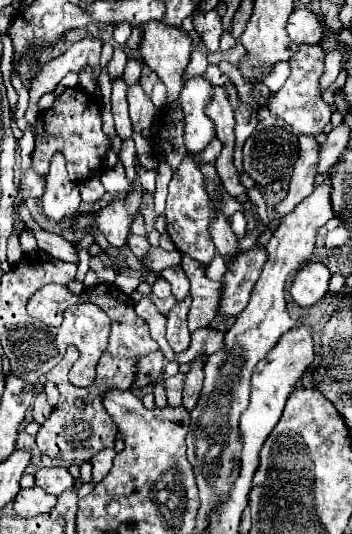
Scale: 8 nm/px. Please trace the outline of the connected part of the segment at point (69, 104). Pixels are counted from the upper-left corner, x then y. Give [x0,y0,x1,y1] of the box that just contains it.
[33,88,109,183]

